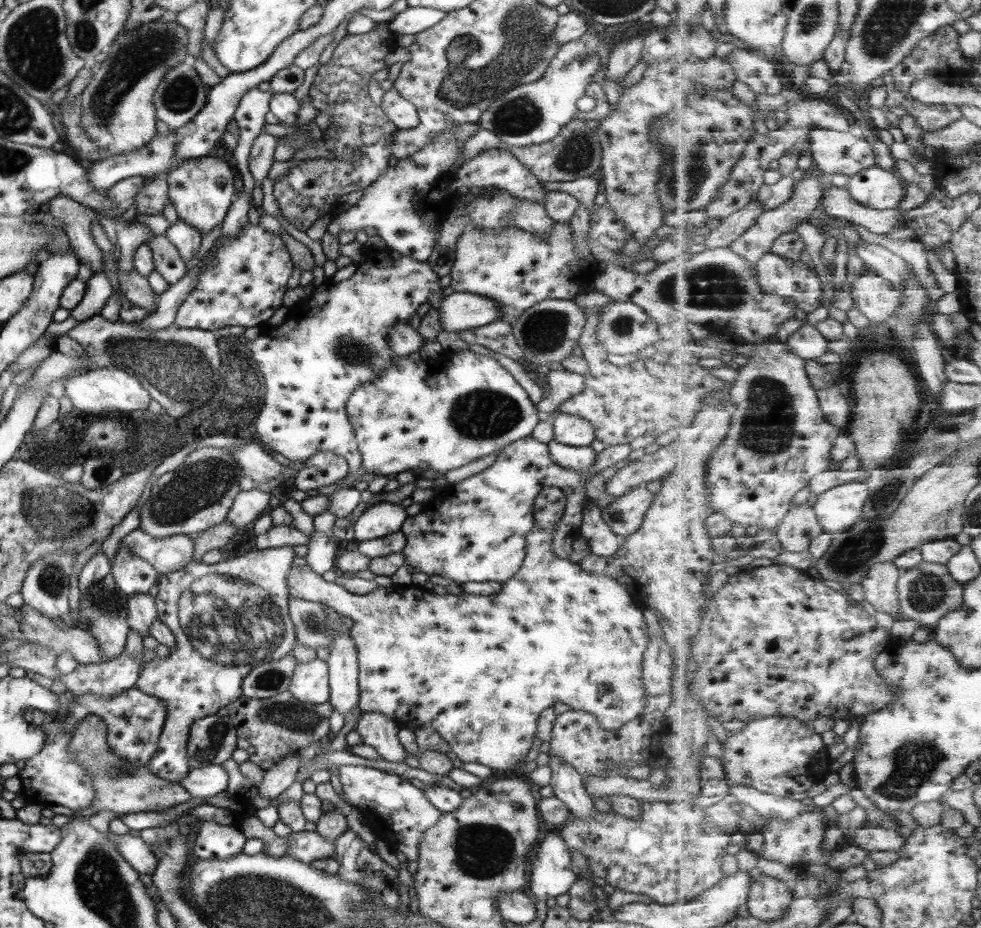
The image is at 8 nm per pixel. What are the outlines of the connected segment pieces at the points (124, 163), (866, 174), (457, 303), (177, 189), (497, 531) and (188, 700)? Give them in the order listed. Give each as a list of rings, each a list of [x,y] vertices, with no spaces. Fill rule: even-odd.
[[[169,129],[169,132],[165,136],[161,136],[160,133],[156,133],[154,138],[151,138],[151,142],[147,142],[143,148],[139,150],[131,150],[127,154],[117,154],[117,156],[111,156],[111,158],[105,158],[105,160],[93,161],[89,164],[85,164],[87,170],[87,181],[89,181],[89,187],[95,189],[95,191],[105,191],[117,182],[128,177],[155,177],[167,173],[167,169],[173,165],[173,155],[175,155],[175,133]]]
[[[873,166],[850,178],[845,189],[861,204],[877,210],[899,208],[905,197],[906,182],[894,172]]]
[[[455,292],[441,298],[438,309],[440,330],[461,332],[499,319],[498,306],[478,294]]]
[[[211,156],[189,158],[166,174],[168,198],[180,221],[185,221],[197,230],[207,230],[207,232],[222,222],[235,196],[233,172],[229,168],[229,162],[228,158]]]
[[[530,436],[510,442],[499,450],[495,460],[485,470],[461,482],[445,486],[438,502],[434,505],[424,505],[420,513],[406,517],[399,527],[406,542],[401,550],[404,554],[404,562],[411,567],[411,572],[419,571],[428,576],[437,574],[439,578],[461,584],[464,582],[502,583],[509,580],[525,558],[526,536],[534,529],[536,521],[531,514],[532,504],[538,492],[545,487],[558,488],[566,498],[563,514],[554,524],[553,535],[550,536],[550,551],[557,558],[567,559],[572,553],[573,540],[579,536],[579,525],[583,522],[582,512],[587,497],[583,488],[584,478],[596,472],[603,474],[611,472],[614,464],[627,458],[630,450],[629,443],[603,447],[595,455],[592,465],[586,468],[589,472],[577,472],[557,466],[548,456],[547,445],[537,442]]]
[[[292,546],[255,549],[245,554],[223,559],[214,564],[191,561],[179,570],[158,575],[157,595],[154,598],[159,621],[175,637],[175,648],[164,660],[147,655],[134,687],[143,694],[156,696],[164,706],[166,719],[157,749],[151,754],[146,767],[155,776],[167,782],[178,783],[187,774],[186,750],[189,726],[206,714],[213,715],[233,702],[240,694],[240,683],[253,667],[279,661],[291,653],[295,646],[295,630],[288,616],[288,595],[285,575],[295,556]]]

